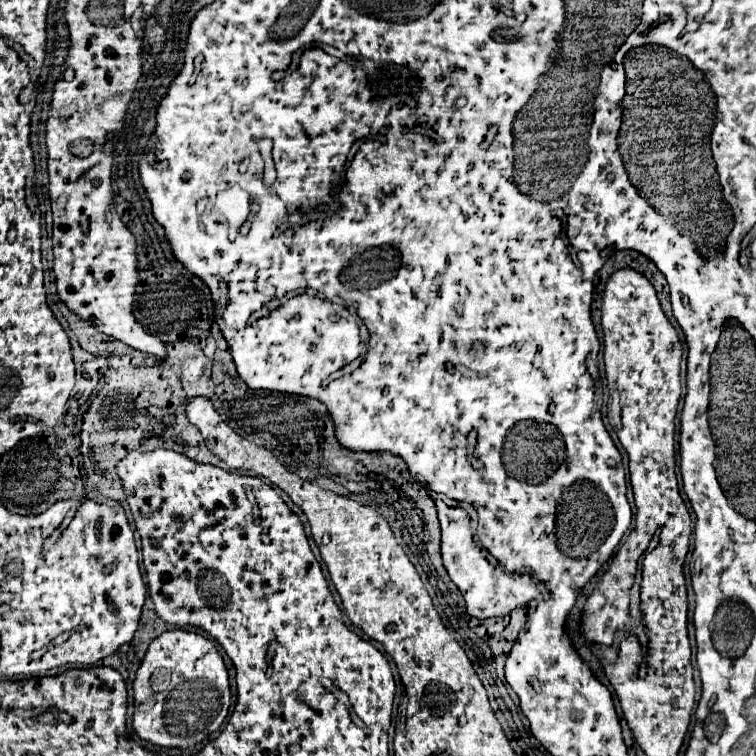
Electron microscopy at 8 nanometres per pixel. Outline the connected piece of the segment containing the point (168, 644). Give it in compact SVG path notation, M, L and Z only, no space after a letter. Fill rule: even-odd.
M168 630L150 642L134 678L132 728L140 740L164 750L194 748L220 728L228 710L228 670L212 640L196 636L196 632ZM164 688L168 692L162 692Z

